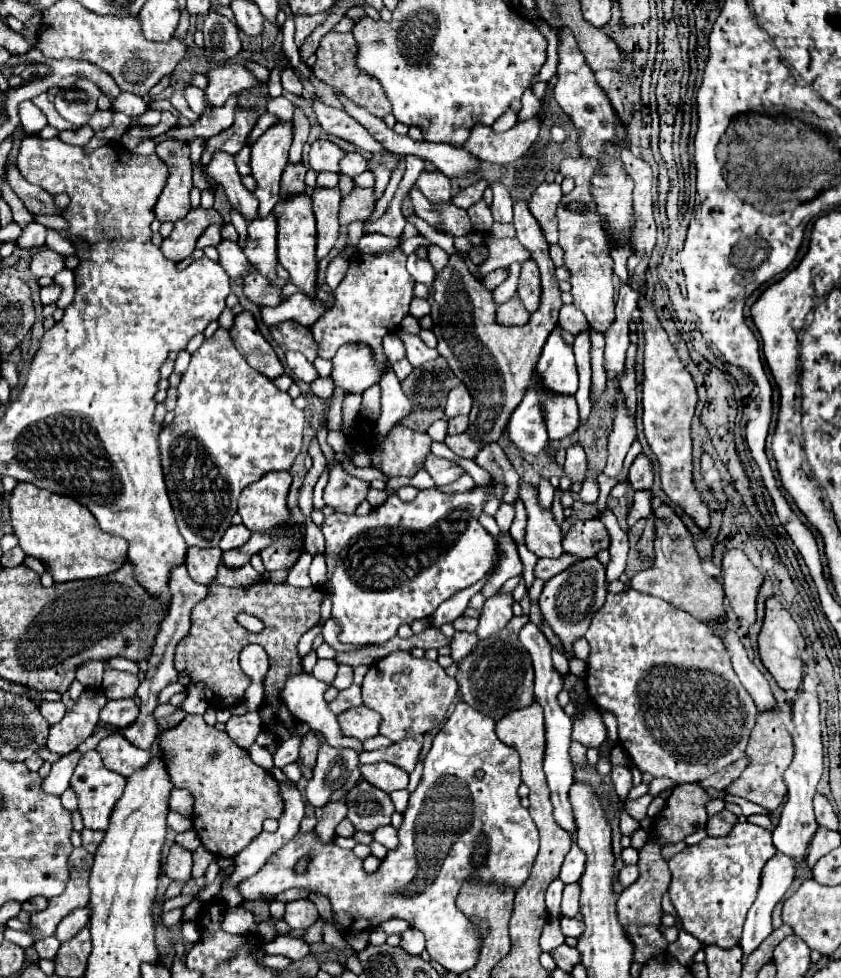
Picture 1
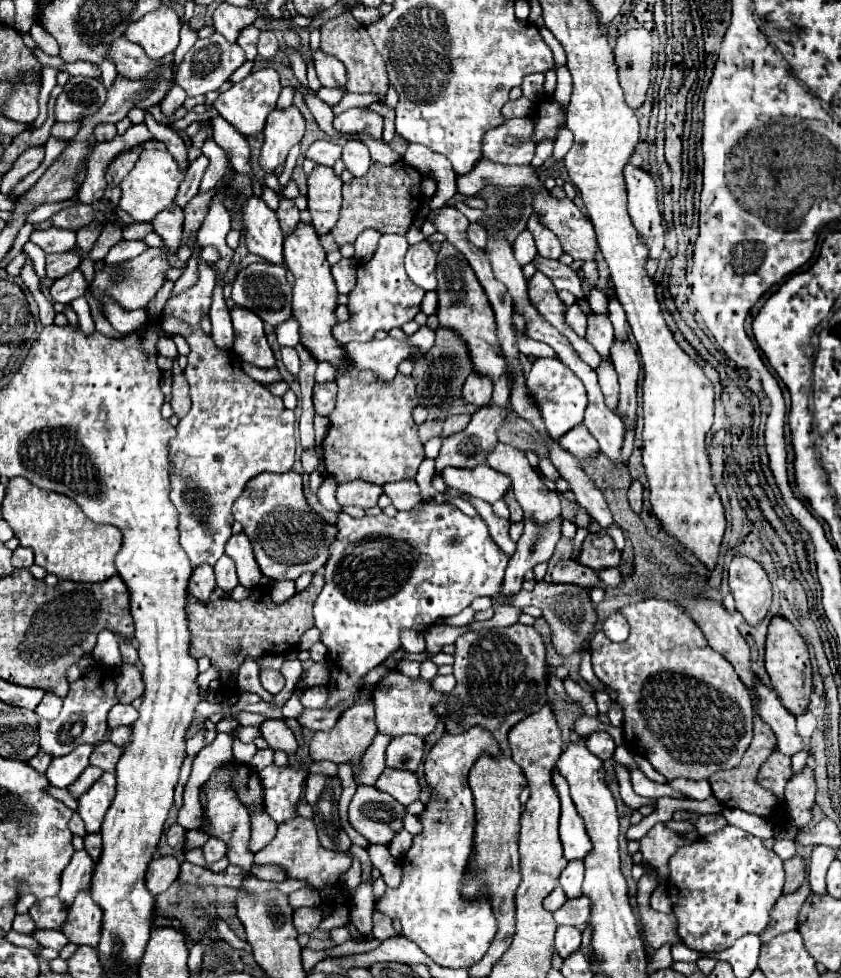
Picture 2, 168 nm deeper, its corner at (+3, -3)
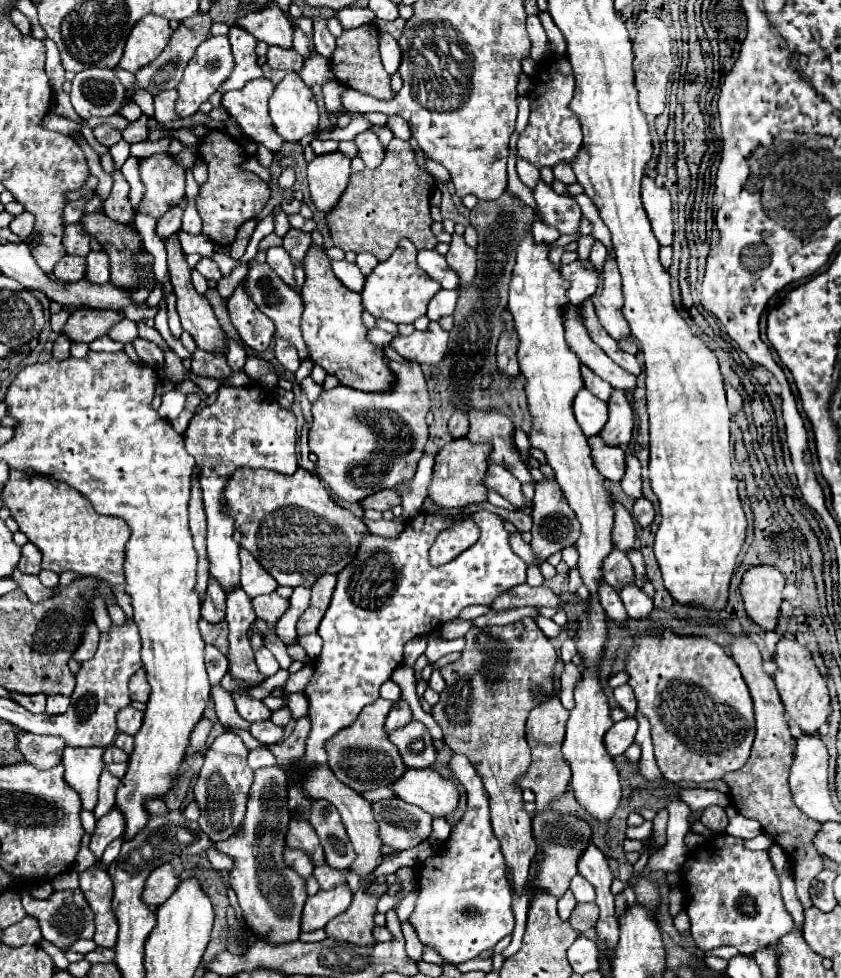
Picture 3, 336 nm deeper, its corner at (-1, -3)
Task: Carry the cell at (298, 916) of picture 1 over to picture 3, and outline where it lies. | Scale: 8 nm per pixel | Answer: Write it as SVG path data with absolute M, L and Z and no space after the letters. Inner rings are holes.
M348 884L336 886L332 890L318 890L318 894L306 900L302 912L302 930L312 932L324 928L334 916L342 914L352 902L352 892Z

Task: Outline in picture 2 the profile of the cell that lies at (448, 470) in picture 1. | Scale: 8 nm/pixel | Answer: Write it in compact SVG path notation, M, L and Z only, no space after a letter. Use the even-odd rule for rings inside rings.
M480 464L476 468L444 468L442 480L456 490L482 498L486 502L494 502L504 496L510 488L510 478L502 472L496 472L488 464Z

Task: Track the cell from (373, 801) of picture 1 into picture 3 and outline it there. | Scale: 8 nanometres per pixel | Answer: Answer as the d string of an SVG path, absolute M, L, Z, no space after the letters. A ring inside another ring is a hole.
M400 798L376 802L372 808L380 824L380 840L394 850L414 848L432 832L432 816Z

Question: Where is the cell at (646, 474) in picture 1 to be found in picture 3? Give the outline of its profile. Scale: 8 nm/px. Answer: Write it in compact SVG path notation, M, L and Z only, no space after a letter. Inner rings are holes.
M644 498L644 500L636 500L634 502L634 520L642 528L648 528L654 522L654 516L656 516L656 512L654 512L654 506L652 506L650 500Z

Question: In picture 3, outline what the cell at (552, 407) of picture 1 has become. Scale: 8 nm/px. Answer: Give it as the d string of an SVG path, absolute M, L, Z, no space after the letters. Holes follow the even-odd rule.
M594 436L588 440L592 448L592 460L596 460L598 472L610 480L610 482L620 482L626 472L626 454L622 448L604 448L600 446L600 438Z

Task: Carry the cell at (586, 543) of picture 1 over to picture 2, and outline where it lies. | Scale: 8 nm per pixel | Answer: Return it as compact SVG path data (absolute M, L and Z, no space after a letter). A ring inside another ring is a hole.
M596 532L586 536L576 560L592 570L602 570L610 566L616 568L620 564L620 556L622 552L614 546L614 540L606 532Z

